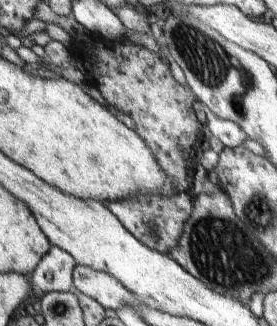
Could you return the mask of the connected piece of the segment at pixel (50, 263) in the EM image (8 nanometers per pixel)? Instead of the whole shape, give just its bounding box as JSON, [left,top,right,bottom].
[31,245,78,300]

